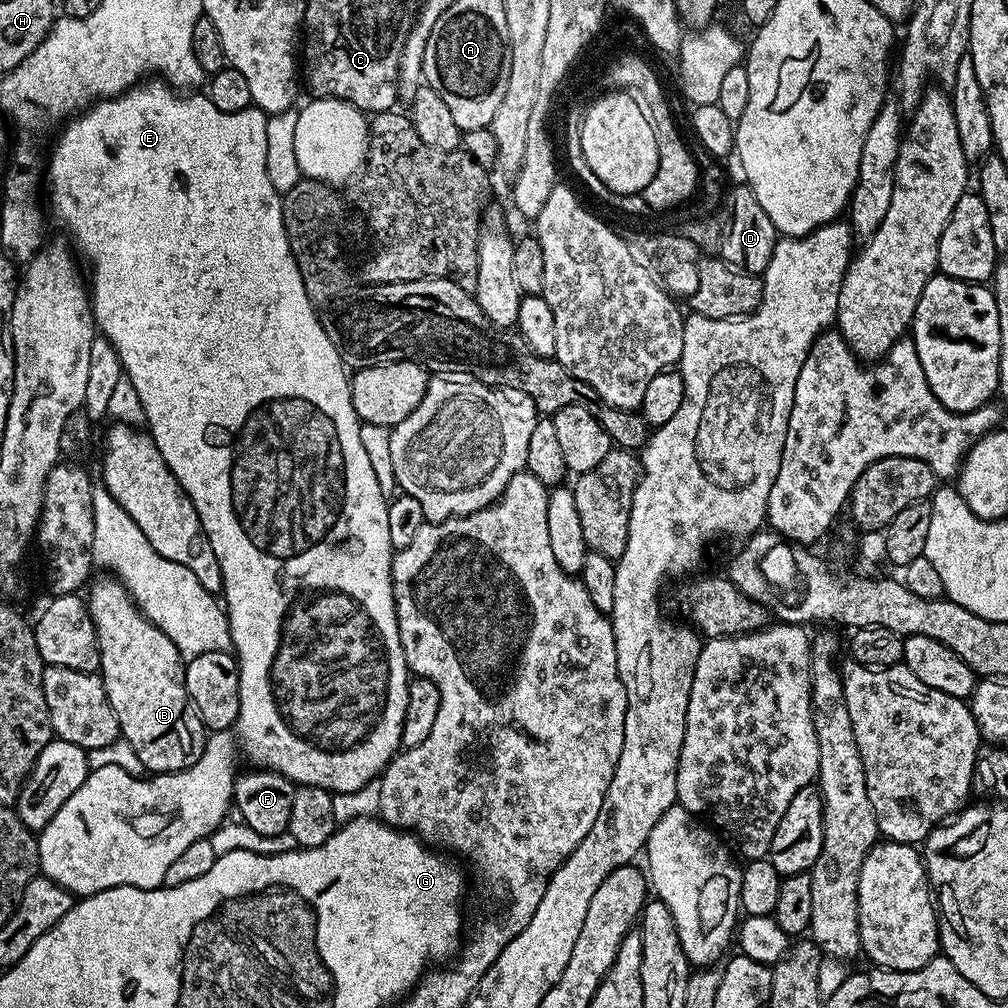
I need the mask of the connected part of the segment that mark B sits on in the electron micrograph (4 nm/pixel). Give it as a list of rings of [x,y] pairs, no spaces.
[[[104,574],[101,580],[95,580],[96,579],[93,579],[91,583],[87,585],[86,603],[90,610],[90,618],[96,627],[96,637],[98,638],[98,650],[100,651],[100,670],[98,674],[104,680],[106,698],[110,702],[110,706],[118,718],[121,737],[126,742],[130,742],[130,746],[134,746],[134,754],[138,754],[138,759],[142,762],[142,766],[149,773],[181,772],[190,766],[194,766],[194,762],[198,762],[198,758],[202,758],[206,729],[204,723],[200,721],[199,714],[196,713],[196,707],[194,707],[191,700],[188,699],[188,691],[184,685],[184,666],[186,663],[184,657],[178,654],[178,646],[174,646],[174,642],[170,642],[170,638],[166,638],[166,634],[162,634],[162,630],[158,630],[158,626],[151,624],[150,621],[140,613],[140,607],[135,604],[132,600],[132,596],[119,580],[108,574]]]

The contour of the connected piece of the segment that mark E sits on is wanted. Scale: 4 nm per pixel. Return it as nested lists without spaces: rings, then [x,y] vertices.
[[[148,78],[137,84],[136,87],[128,89],[123,96],[109,96],[95,101],[87,110],[73,115],[63,125],[64,133],[57,138],[56,145],[52,148],[52,157],[49,160],[47,157],[46,160],[46,204],[50,209],[51,219],[53,216],[76,239],[75,251],[81,257],[84,255],[88,259],[89,266],[96,271],[96,277],[90,280],[90,295],[92,316],[96,320],[99,335],[105,336],[114,346],[114,350],[118,350],[120,364],[130,378],[130,382],[134,382],[134,390],[138,390],[138,399],[142,401],[146,431],[158,446],[158,454],[162,454],[166,466],[170,466],[174,478],[178,478],[182,490],[186,490],[190,502],[194,502],[194,510],[198,510],[198,518],[202,522],[204,533],[210,542],[210,550],[214,550],[214,554],[218,558],[218,566],[222,566],[222,582],[224,583],[222,603],[230,622],[232,652],[236,657],[236,664],[240,667],[240,705],[234,733],[236,732],[237,738],[240,739],[245,754],[256,763],[253,765],[259,766],[261,769],[282,774],[297,786],[318,786],[333,794],[354,792],[377,779],[383,773],[384,767],[394,759],[397,752],[401,751],[402,722],[406,718],[410,673],[406,654],[402,650],[402,638],[398,634],[398,618],[394,606],[394,586],[392,585],[394,553],[390,546],[390,526],[386,519],[389,497],[382,494],[382,489],[378,486],[378,477],[370,466],[370,457],[366,455],[366,450],[362,446],[362,434],[360,433],[362,422],[354,410],[349,369],[342,362],[338,350],[334,350],[334,342],[330,342],[328,332],[324,328],[324,320],[316,317],[316,308],[312,305],[315,304],[313,297],[308,296],[306,286],[302,286],[302,274],[294,262],[294,254],[288,245],[282,193],[274,190],[274,182],[270,182],[266,170],[269,117],[261,108],[255,106],[240,109],[234,113],[224,113],[214,106],[214,102],[209,100],[207,95],[196,95],[200,94],[181,94],[171,84],[159,78]]]

